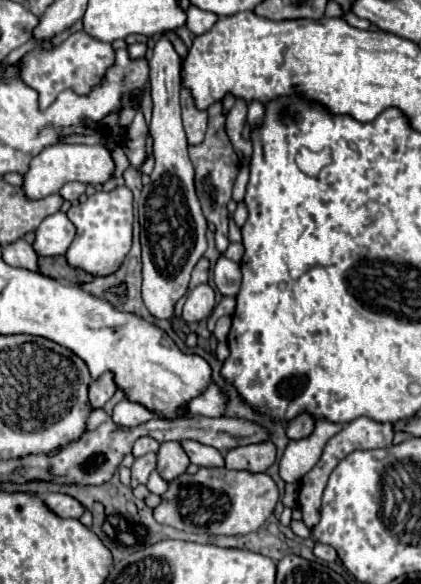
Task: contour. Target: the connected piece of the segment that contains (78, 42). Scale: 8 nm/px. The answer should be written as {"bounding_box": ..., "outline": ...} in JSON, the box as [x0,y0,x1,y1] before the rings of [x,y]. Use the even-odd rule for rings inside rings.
{"bounding_box":[20,31,114,109],"outline":[[[78,31],[72,33],[62,45],[56,45],[52,51],[44,51],[42,47],[36,47],[34,51],[22,57],[22,63],[24,63],[20,71],[22,81],[38,91],[40,109],[46,109],[48,105],[54,103],[58,93],[62,93],[64,89],[74,89],[80,95],[88,93],[102,79],[104,71],[114,63],[114,49],[110,43],[86,35],[86,31]]]}

